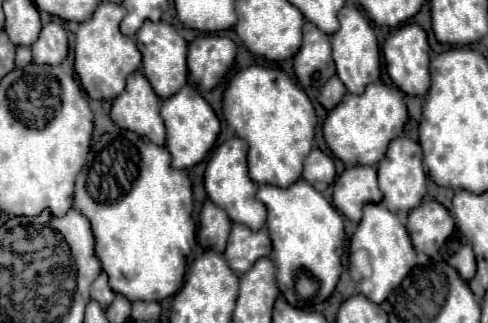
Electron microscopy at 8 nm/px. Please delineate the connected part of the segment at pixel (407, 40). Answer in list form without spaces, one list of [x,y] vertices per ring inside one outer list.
[[[403,24],[389,34],[383,44],[383,58],[387,64],[387,74],[409,96],[421,96],[429,90],[429,44],[427,34],[419,24]]]

